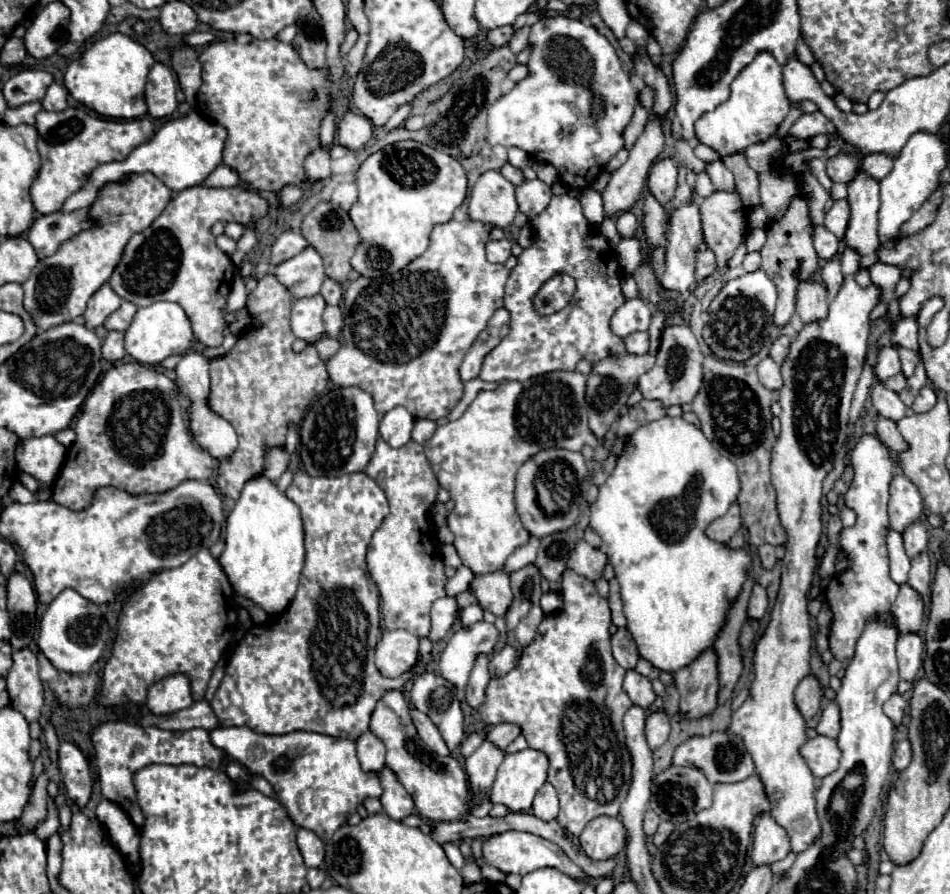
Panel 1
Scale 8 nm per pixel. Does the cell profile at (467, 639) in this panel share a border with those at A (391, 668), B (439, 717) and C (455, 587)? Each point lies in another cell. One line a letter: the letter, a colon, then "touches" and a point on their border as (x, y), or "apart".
A: apart
B: touches (447, 680)
C: apart

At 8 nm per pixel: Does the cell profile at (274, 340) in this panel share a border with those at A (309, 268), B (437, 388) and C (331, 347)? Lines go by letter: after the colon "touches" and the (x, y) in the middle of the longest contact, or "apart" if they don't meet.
A: touches (283, 285)
B: touches (327, 372)
C: touches (318, 354)

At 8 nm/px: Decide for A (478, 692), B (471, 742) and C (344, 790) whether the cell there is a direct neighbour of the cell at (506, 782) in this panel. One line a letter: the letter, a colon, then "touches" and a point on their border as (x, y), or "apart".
A: apart
B: apart
C: apart

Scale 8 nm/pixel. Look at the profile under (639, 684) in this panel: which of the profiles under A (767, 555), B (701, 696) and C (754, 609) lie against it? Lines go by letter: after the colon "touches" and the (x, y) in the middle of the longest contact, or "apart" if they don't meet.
A: apart
B: apart
C: apart

